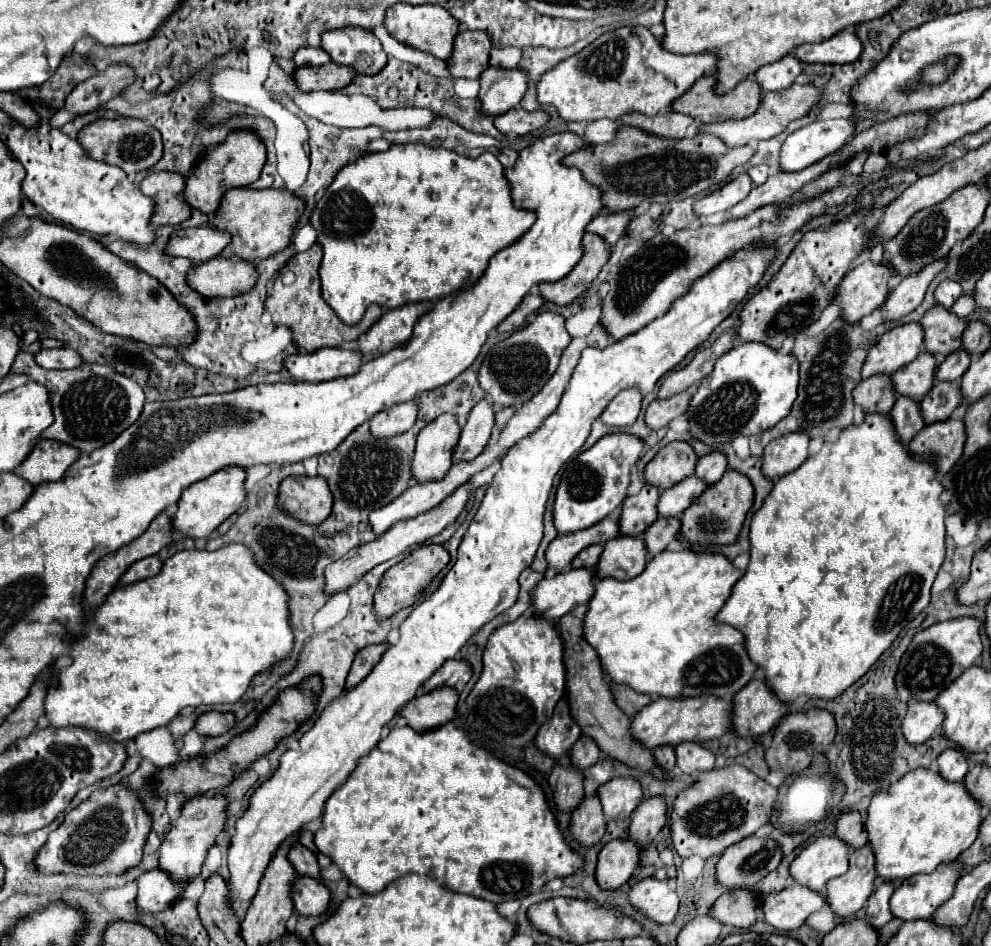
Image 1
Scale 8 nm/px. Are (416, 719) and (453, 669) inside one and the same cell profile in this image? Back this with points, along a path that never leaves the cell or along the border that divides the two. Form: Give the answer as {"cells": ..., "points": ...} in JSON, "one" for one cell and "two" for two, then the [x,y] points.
{"cells":"two","points":[[420,692],[422,694],[430,693],[431,691],[438,689],[439,687],[452,687],[453,689],[459,691]]}

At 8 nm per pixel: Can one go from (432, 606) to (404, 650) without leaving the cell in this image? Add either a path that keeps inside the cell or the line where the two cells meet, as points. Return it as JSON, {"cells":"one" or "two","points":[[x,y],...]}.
{"cells":"one","points":[[424,615],[413,652]]}

